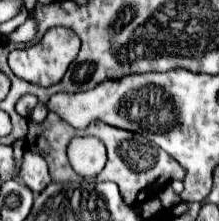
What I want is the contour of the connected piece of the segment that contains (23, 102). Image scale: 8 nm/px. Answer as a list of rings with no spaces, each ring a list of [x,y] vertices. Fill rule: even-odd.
[[[23,95],[23,97],[19,99],[19,103],[17,103],[17,113],[23,115],[23,117],[29,117],[29,113],[33,111],[33,107],[35,107],[37,103],[39,103],[37,97],[33,97],[33,95]]]

